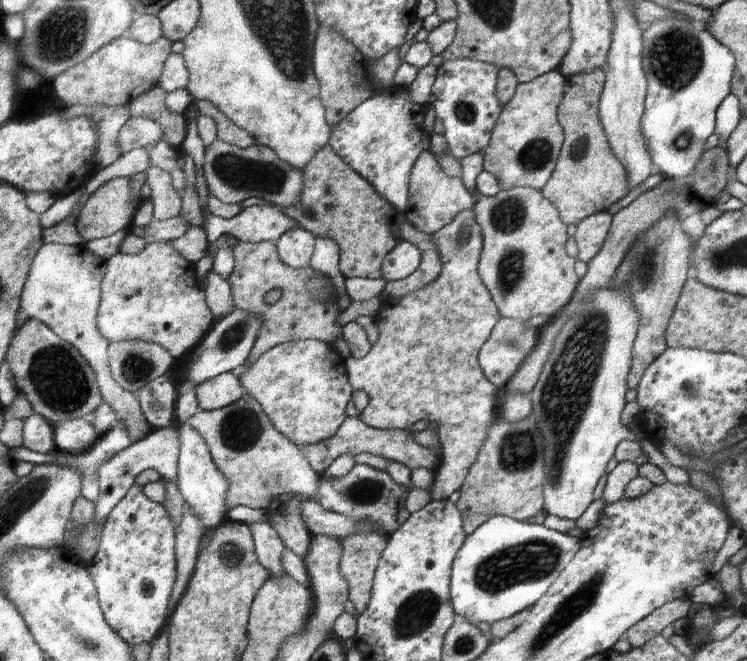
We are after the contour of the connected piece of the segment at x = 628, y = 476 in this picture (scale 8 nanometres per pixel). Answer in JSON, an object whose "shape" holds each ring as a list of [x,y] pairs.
{"shape":[[[619,462],[609,471],[602,485],[604,508],[608,504],[614,504],[616,500],[622,500],[626,495],[627,487],[638,476],[639,465],[634,462]]]}

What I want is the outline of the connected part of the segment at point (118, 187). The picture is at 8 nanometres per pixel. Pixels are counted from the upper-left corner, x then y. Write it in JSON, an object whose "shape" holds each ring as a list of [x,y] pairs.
{"shape":[[[112,177],[108,182],[102,183],[100,188],[96,188],[90,194],[90,198],[86,198],[84,206],[82,206],[76,221],[74,222],[78,236],[84,239],[84,242],[90,240],[108,237],[122,229],[129,229],[134,222],[134,214],[137,207],[141,203],[141,198],[136,201],[134,192],[132,192],[131,178]]]}

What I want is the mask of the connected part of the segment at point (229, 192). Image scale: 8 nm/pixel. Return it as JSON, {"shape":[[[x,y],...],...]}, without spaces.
{"shape":[[[216,139],[205,147],[203,172],[209,195],[224,204],[243,204],[247,198],[266,200],[278,206],[292,206],[302,192],[302,173],[286,164],[271,148],[255,143],[248,148],[238,148]]]}

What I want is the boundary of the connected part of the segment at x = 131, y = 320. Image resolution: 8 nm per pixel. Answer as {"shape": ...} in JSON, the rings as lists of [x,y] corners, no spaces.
{"shape":[[[164,240],[147,243],[138,254],[116,252],[106,259],[108,276],[104,276],[104,304],[100,304],[100,332],[110,342],[120,340],[143,340],[158,344],[170,352],[176,362],[182,360],[214,326],[210,306],[207,304],[206,292],[200,288],[196,276],[195,263],[188,262],[174,250],[172,244]]]}

